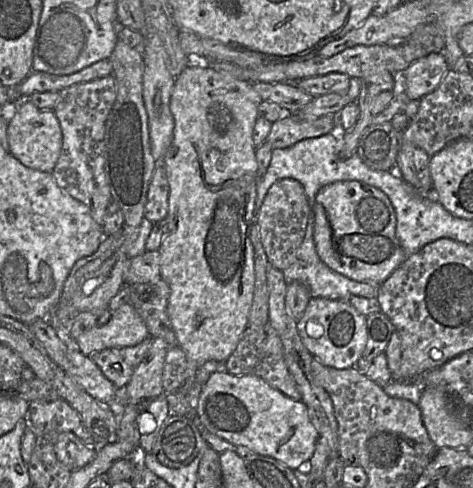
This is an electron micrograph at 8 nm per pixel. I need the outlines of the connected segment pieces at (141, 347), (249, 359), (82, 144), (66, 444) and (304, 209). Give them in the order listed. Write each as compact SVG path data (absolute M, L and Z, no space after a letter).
M149 336L138 345L108 348L93 352L88 357L117 389L123 389L130 381L137 366L146 357L153 339Z
M270 322L264 326L250 324L247 326L238 346L226 361L225 370L236 376L256 375L291 399L296 401L302 399L300 389L285 362L282 340Z
M108 75L86 83L78 83L59 92L53 111L63 135L62 150L52 175L59 187L85 204L94 221L102 225L108 204L112 200L104 168L106 120L116 100L116 80Z
M72 432L59 434L54 448L58 460L71 471L89 464L95 458L98 450L86 446Z
M284 178L275 182L268 191L257 218L261 240L270 264L285 270L297 259L312 213L305 188L293 178Z

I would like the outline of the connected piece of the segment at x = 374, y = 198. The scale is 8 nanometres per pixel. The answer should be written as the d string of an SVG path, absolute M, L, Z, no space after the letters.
M338 181L322 187L313 206L314 241L320 259L332 270L359 282L382 284L406 259L396 238L396 213L388 196L363 182Z

